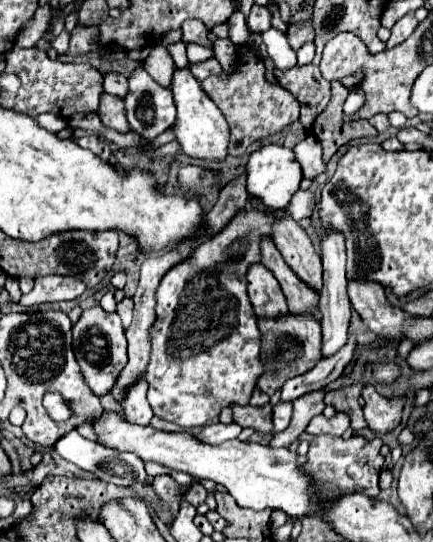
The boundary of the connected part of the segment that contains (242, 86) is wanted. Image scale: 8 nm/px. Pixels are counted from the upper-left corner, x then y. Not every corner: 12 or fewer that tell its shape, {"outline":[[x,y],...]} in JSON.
{"outline":[[240,49],[230,79],[200,83],[230,125],[230,155],[298,121],[298,99]]}

